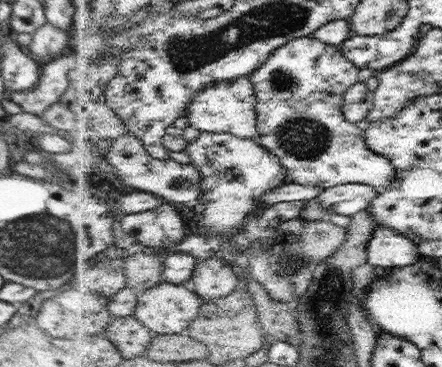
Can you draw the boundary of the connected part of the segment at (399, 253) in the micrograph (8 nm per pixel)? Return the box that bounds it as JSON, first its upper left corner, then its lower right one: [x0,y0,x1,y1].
[369,225,423,268]

